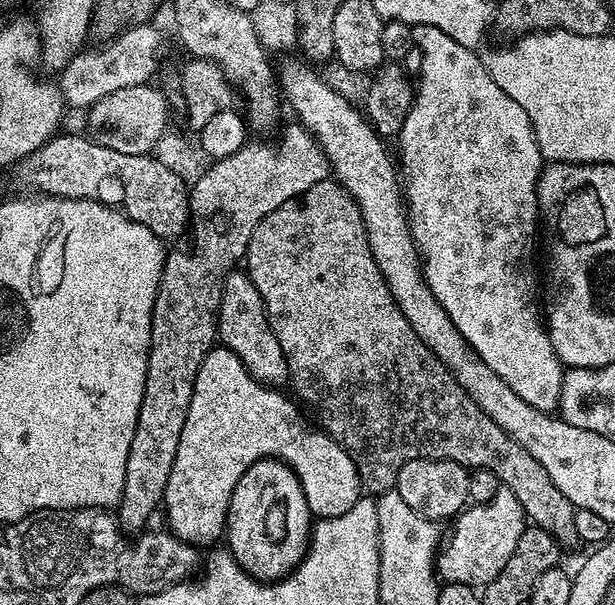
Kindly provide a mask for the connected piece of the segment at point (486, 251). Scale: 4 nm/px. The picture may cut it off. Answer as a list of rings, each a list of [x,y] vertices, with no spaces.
[[[435,33],[430,36],[432,39],[427,39],[423,43],[423,60],[419,63],[419,87],[414,88],[413,98],[411,101],[411,106],[407,108],[405,114],[402,116],[401,122],[403,124],[399,127],[399,159],[397,155],[397,163],[401,168],[401,192],[402,198],[405,200],[405,210],[407,216],[407,223],[411,229],[412,241],[415,243],[415,248],[418,251],[419,258],[421,260],[421,268],[423,276],[426,279],[429,289],[432,290],[433,296],[436,297],[437,301],[440,302],[441,307],[444,309],[445,313],[449,315],[449,320],[453,321],[453,325],[461,333],[461,337],[465,339],[468,345],[475,351],[477,357],[484,362],[485,365],[489,367],[501,379],[505,381],[505,384],[509,385],[509,388],[513,389],[514,393],[517,393],[523,398],[529,405],[535,406],[542,410],[543,412],[550,412],[552,408],[556,406],[557,396],[559,393],[559,386],[563,383],[563,372],[564,368],[561,366],[558,359],[555,357],[554,351],[551,349],[551,342],[547,337],[547,332],[545,330],[544,320],[541,318],[541,311],[535,308],[535,295],[531,292],[531,250],[534,249],[535,243],[531,240],[531,234],[534,233],[535,227],[531,224],[531,199],[533,203],[533,187],[531,191],[531,182],[535,179],[535,174],[539,171],[539,166],[545,163],[543,155],[539,151],[539,146],[535,140],[534,133],[531,132],[531,128],[527,126],[526,122],[512,108],[509,106],[506,99],[499,94],[499,91],[496,89],[495,84],[492,83],[489,76],[487,76],[486,70],[482,66],[479,67],[475,64],[474,54],[468,53],[466,50],[460,49],[447,35],[442,33]]]

